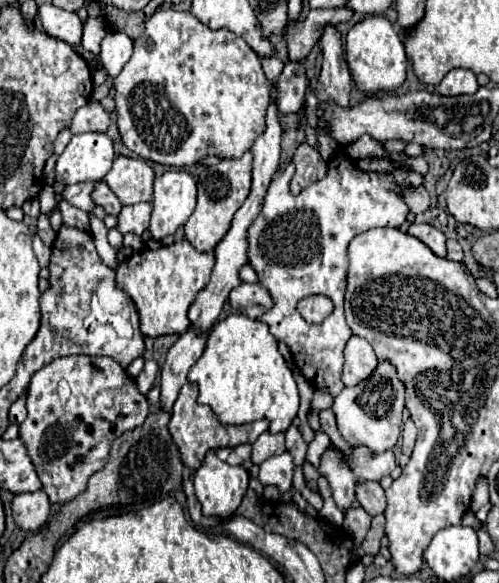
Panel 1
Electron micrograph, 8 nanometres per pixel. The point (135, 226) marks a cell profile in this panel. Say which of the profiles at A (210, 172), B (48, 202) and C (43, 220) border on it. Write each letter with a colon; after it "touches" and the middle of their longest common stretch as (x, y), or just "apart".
A: apart
B: apart
C: apart

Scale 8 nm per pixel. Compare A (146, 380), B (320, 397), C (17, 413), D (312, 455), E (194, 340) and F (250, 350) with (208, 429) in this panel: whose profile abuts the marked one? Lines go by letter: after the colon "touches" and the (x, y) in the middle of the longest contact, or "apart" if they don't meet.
A: apart
B: apart
C: apart
D: apart
E: touches (176, 396)
F: touches (216, 416)

